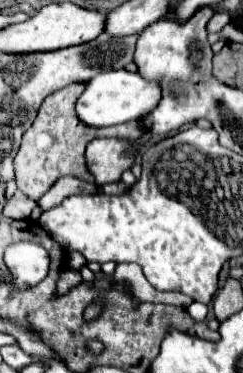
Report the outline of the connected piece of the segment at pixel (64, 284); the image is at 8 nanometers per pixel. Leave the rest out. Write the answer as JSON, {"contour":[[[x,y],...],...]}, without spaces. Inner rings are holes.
{"contour":[[[65,267],[59,273],[59,281],[57,281],[57,291],[55,291],[55,297],[61,297],[63,293],[71,291],[75,285],[79,285],[79,271],[74,270],[70,267]]]}

